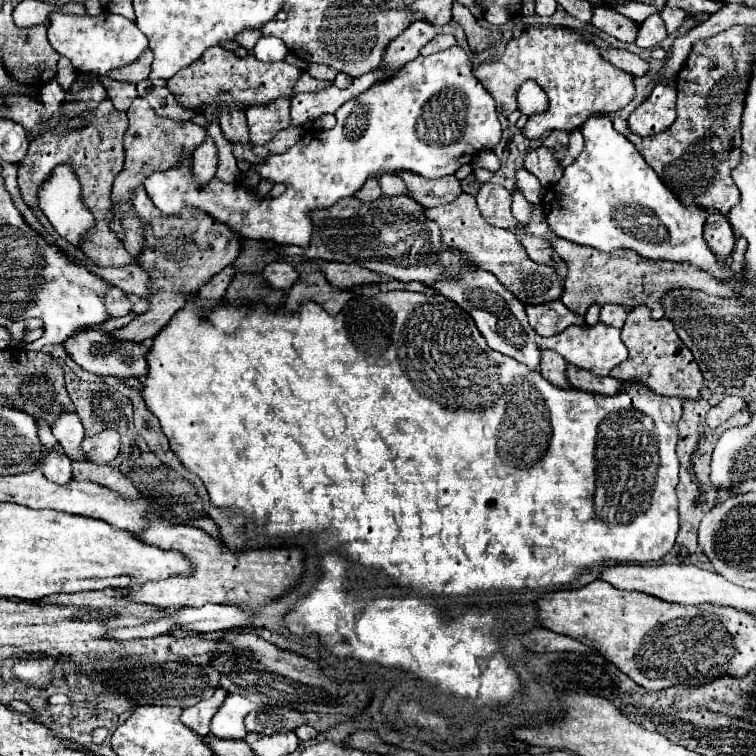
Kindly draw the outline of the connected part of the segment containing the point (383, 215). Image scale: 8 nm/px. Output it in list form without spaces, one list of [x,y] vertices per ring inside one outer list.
[[[354,196],[338,200],[328,210],[312,212],[314,234],[308,248],[286,246],[284,256],[306,256],[310,260],[332,260],[360,264],[388,280],[400,282],[424,282],[436,288],[446,298],[454,300],[460,308],[470,312],[478,330],[486,338],[488,346],[500,354],[506,354],[530,370],[540,366],[540,346],[536,344],[536,332],[528,324],[524,304],[516,300],[490,272],[472,266],[458,252],[440,244],[440,228],[436,222],[424,216],[424,208],[408,196],[384,196],[374,202],[362,202]]]

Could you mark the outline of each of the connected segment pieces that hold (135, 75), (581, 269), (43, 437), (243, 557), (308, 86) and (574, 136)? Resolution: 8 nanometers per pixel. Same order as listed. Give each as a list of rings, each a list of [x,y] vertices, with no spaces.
[[[146,50],[136,62],[124,66],[122,70],[112,70],[112,72],[110,72],[110,78],[126,80],[126,82],[136,84],[136,82],[148,78],[148,74],[150,74],[150,64],[152,64],[152,52]]]
[[[556,234],[552,236],[552,248],[568,264],[564,294],[560,300],[576,316],[584,316],[592,304],[618,304],[626,310],[632,310],[636,306],[648,306],[652,318],[662,318],[664,312],[662,312],[658,300],[660,300],[662,292],[676,288],[676,286],[698,288],[710,296],[722,296],[722,298],[732,298],[732,294],[734,294],[732,280],[728,284],[722,284],[716,278],[708,276],[706,272],[692,268],[690,264],[650,260],[650,258],[638,256],[634,250],[600,252],[590,246],[578,246],[574,242],[568,242]]]
[[[38,424],[38,438],[44,444],[44,448],[48,448],[48,450],[58,446],[58,440],[52,436],[52,432],[50,432],[50,428],[46,424]]]
[[[152,510],[146,512],[144,530],[136,532],[134,536],[144,544],[152,544],[164,550],[178,550],[180,554],[188,556],[188,560],[192,560],[192,576],[172,576],[168,580],[156,580],[148,584],[132,584],[132,588],[124,588],[128,592],[126,598],[132,602],[154,606],[202,606],[206,602],[260,606],[294,586],[304,570],[304,554],[298,548],[248,550],[234,554],[224,544],[210,538],[204,530],[172,524]]]
[[[306,72],[302,74],[302,80],[296,82],[294,86],[294,92],[318,92],[318,90],[324,90],[328,86],[332,86],[334,82],[330,80],[316,80],[316,78],[310,78]]]
[[[574,130],[574,132],[570,134],[570,144],[567,145],[567,152],[564,158],[560,160],[560,168],[572,164],[572,162],[578,158],[578,154],[582,152],[582,148],[584,148],[584,138],[582,138],[580,130]]]

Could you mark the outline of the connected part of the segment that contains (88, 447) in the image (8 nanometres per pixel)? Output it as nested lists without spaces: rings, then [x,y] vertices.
[[[104,430],[96,436],[86,436],[82,448],[88,452],[92,462],[110,464],[120,454],[120,434],[116,430]]]

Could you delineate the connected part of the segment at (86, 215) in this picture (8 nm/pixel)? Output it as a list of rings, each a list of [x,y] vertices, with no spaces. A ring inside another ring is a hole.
[[[60,166],[54,170],[52,180],[40,188],[40,210],[62,238],[78,246],[80,236],[94,224],[94,216],[80,200],[80,182],[72,168]]]

